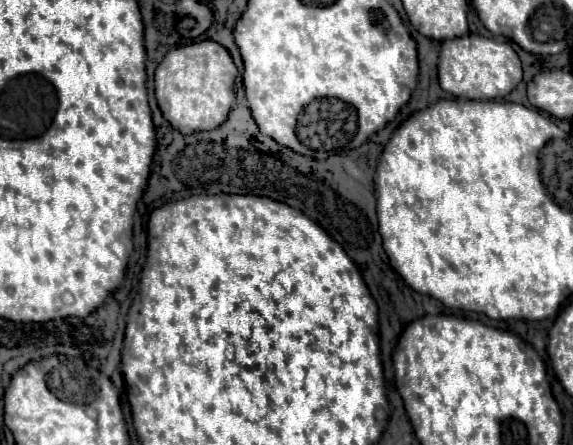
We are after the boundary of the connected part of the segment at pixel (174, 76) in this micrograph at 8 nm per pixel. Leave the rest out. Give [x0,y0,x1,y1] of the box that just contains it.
[156,41,236,135]

